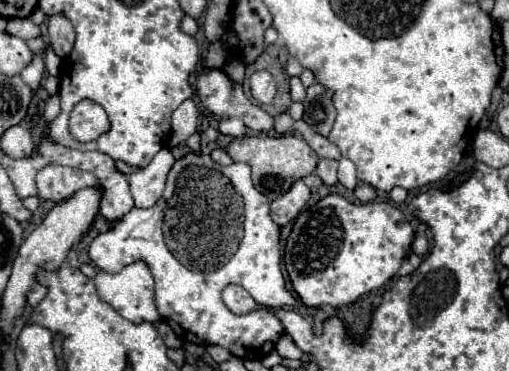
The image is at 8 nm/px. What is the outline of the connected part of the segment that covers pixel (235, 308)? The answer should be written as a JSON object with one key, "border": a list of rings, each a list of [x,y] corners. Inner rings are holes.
{"border":[[[238,285],[226,287],[224,293],[222,293],[222,299],[224,299],[226,307],[228,307],[232,313],[238,313],[238,315],[248,313],[248,311],[254,311],[254,309],[258,307],[258,305],[254,303],[254,299],[252,299],[242,287],[238,287]]]}

